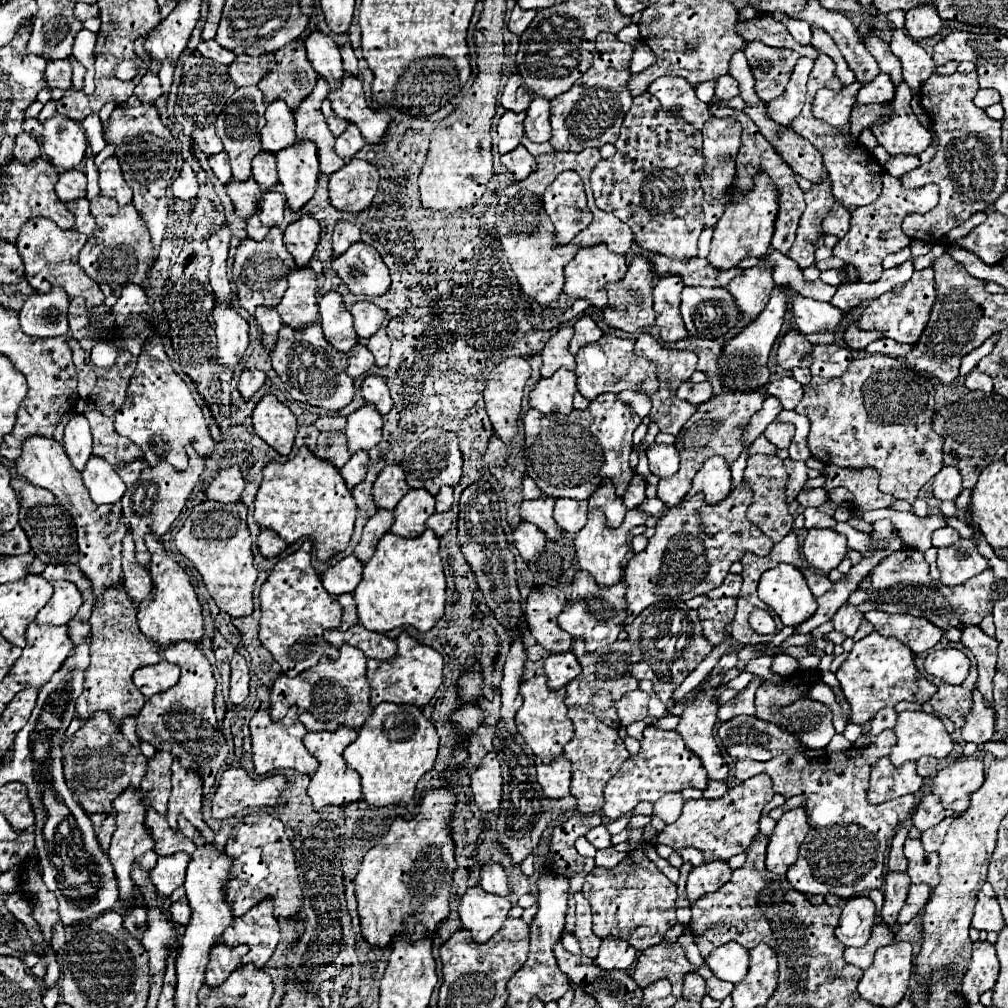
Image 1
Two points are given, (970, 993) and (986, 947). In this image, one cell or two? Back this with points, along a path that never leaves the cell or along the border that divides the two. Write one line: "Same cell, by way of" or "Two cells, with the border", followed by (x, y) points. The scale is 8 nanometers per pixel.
Same cell, by way of (969, 983)

